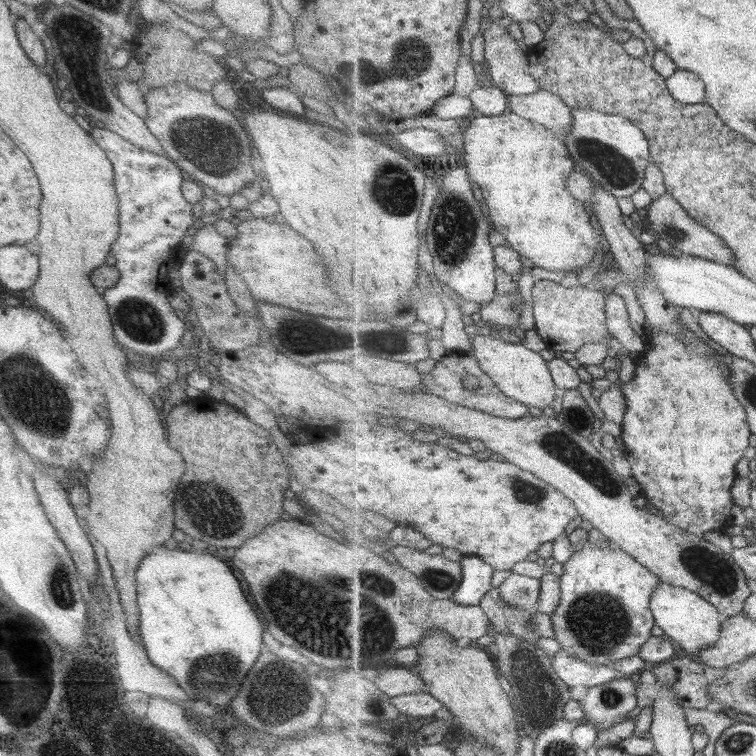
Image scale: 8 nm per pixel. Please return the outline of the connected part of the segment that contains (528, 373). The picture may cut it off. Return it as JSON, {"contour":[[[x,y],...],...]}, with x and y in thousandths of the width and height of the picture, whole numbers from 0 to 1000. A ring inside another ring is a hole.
{"contour":[[[636,442],[623,443],[623,466],[636,488],[664,515],[671,524],[685,529],[698,538],[714,541],[729,538],[731,529],[737,525],[741,515],[735,511],[730,497],[726,480],[718,476],[718,471],[710,464],[694,460],[689,454],[676,455],[652,444],[636,444]]]}

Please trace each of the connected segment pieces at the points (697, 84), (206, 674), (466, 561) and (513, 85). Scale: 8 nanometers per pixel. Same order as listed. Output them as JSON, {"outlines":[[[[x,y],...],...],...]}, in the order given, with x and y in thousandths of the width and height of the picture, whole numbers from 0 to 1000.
{"outlines":[[[[898,91],[888,103],[881,104],[881,110],[893,131],[903,138],[934,135],[934,111],[919,95]]],[[[212,724],[184,742],[179,755],[179,780],[184,802],[181,832],[198,876],[229,896],[242,913],[247,913],[247,918],[258,921],[258,926],[266,923],[282,931],[287,940],[291,938],[287,934],[303,931],[343,865],[348,839],[348,825],[321,788],[321,780],[306,754],[274,733],[253,733]]],[[[616,734],[610,742],[612,750],[612,770],[599,792],[612,800],[634,800],[652,778],[655,753],[638,737]]],[[[660,24],[643,28],[639,40],[640,79],[647,87],[647,98],[652,104],[652,114],[665,119],[676,127],[692,127],[708,124],[716,118],[709,103],[702,98],[702,82],[700,69],[687,63],[689,56],[684,56],[671,44],[671,34],[659,32]]]]}

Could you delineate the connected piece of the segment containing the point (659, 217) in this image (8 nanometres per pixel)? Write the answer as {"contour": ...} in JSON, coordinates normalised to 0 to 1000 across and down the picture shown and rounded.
{"contour":[[[884,254],[877,257],[874,262],[864,265],[853,276],[856,278],[854,288],[858,295],[858,304],[866,308],[869,315],[877,315],[888,325],[901,331],[902,336],[930,340],[930,343],[948,345],[958,351],[972,348],[972,335],[970,335],[970,329],[962,325],[956,315],[917,290]]]}

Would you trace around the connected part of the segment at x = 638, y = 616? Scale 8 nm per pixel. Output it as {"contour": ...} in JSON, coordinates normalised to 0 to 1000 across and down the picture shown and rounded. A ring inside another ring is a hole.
{"contour":[[[776,716],[745,749],[742,799],[729,813],[734,845],[742,857],[758,869],[791,880],[810,880],[816,873],[845,866],[848,856],[864,841],[861,833],[868,823],[861,790],[876,770],[872,762],[811,717],[790,725]]]}

